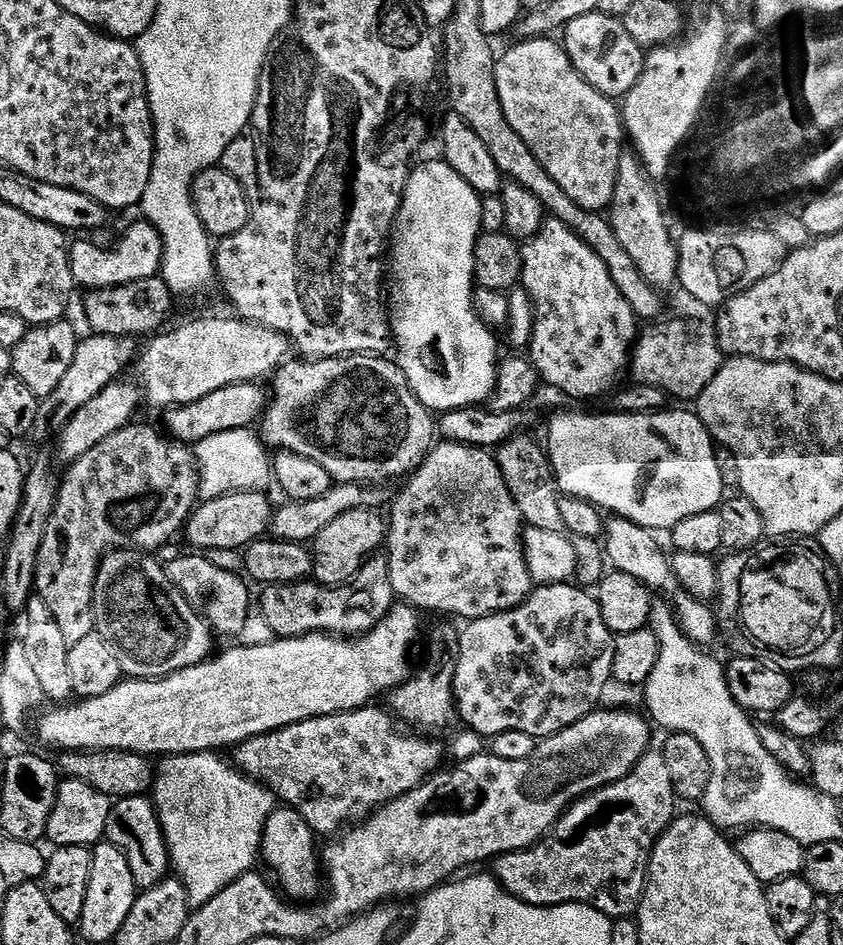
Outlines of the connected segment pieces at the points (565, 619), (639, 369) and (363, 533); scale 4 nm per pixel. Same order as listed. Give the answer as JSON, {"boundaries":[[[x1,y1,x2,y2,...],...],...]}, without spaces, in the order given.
{"boundaries":[[[575,583,542,584,533,587,531,594,526,598,526,602,522,602,514,610,495,612,486,618,470,620,463,627,464,633,460,636,460,649,456,652,456,660,454,659,452,669,452,695,456,698,456,710,459,719,461,721,464,719,466,722,464,724,483,738,506,734,506,730,522,730,522,734,530,734,537,738,558,734,562,730,566,730,566,726,574,726,574,722,578,722,592,712,597,711,599,704,596,703,603,698,608,684,613,683,612,671,614,670,616,637,612,635,611,630,606,626,606,622,602,622,602,610,595,595]],[[668,320,653,323,639,333,630,357,630,376,638,384,658,386,669,397,699,401,702,390,718,374,722,363,716,329,704,320]],[[359,508,342,514,318,534,311,545,312,576,315,583,323,584,326,588,339,588,341,584,348,584,360,573,360,567,373,556,376,548,385,543,386,520,374,508]]]}

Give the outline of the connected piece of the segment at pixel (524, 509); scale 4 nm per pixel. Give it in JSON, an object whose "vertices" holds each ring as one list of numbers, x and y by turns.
{"vertices":[[531,435,511,436,507,442,495,449,494,455,502,470,502,478,527,527,563,529,562,513,558,510,562,493,556,485,556,475,552,464,548,460,547,451,542,447,541,441,539,444,528,436]]}

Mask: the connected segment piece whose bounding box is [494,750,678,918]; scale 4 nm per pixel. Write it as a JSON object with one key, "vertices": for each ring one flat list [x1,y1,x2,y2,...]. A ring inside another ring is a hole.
{"vertices":[[649,750,634,766,634,770,630,770,630,774,626,774,626,778,613,784,607,784,605,788,599,788,597,792,583,796,575,804,571,804,568,811,561,816,560,821,552,827,552,831,544,839,539,840,535,846,526,849,525,852,511,852,505,856,497,856,494,861,494,867,496,867,494,875,511,896,517,896,522,902,533,904,539,908,552,908,555,904,589,904,594,910,598,910,609,918,635,917,640,911,640,900,644,897,644,887,648,884,648,863,652,857,652,851,658,838,676,819,678,815,676,804,678,805,678,797,674,790,674,782,670,782,670,770,666,767,663,751]]}

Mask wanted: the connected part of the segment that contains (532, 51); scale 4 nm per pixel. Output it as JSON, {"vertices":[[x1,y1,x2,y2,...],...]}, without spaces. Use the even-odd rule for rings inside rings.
{"vertices":[[521,39,497,59,498,98,502,98,510,126,534,150,534,158,546,166,546,174,578,206,604,212,614,198,618,162,626,148,622,112,613,97,602,95,581,78,563,47,554,41]]}

